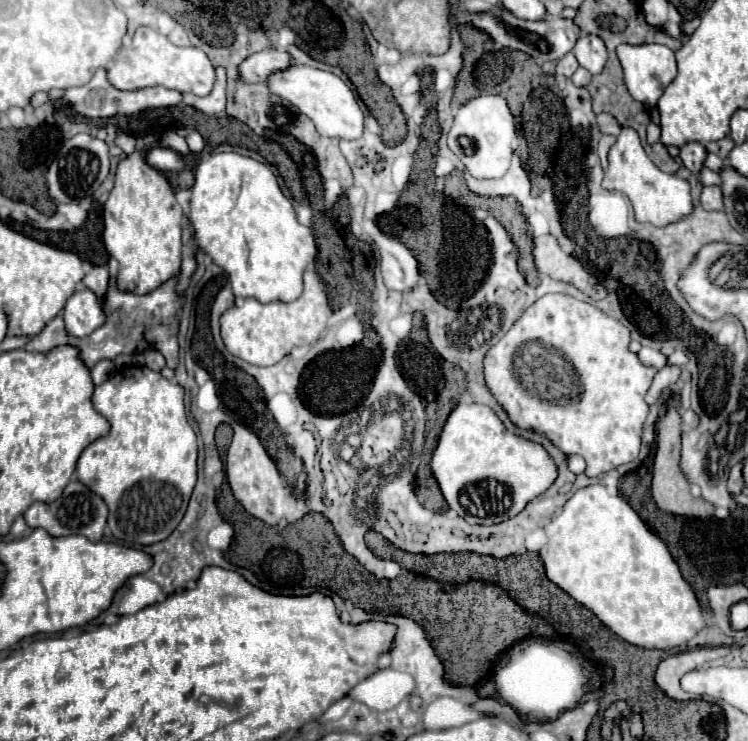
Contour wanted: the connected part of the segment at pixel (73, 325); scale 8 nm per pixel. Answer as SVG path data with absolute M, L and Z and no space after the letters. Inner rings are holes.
M81 289L67 299L63 319L67 333L71 337L83 339L105 323L105 313L99 307L97 295L91 289Z

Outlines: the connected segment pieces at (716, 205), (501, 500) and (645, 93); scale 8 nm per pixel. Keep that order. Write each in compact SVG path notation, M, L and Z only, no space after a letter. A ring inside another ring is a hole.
M711 185L711 187L703 187L701 191L701 205L703 209L707 211L715 211L715 209L721 209L723 207L723 201L721 201L721 189L717 185Z
M469 393L461 395L443 427L431 459L431 471L445 501L459 517L471 525L495 525L515 517L529 501L543 495L557 479L557 465L541 443L507 431L491 407L466 403L466 399L471 399ZM485 479L497 481L489 481L491 489L479 489L487 485Z
M619 45L617 57L621 61L621 67L625 73L625 83L627 83L631 97L645 103L647 107L655 107L659 97L663 95L663 89L677 75L675 53L665 45Z

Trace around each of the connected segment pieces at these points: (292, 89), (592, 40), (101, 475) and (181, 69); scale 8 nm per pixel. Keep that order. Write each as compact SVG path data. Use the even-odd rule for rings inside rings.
M293 65L285 71L273 73L267 81L271 93L287 99L289 103L297 105L301 113L305 113L317 127L317 131L325 137L337 139L359 139L363 135L363 109L359 105L357 95L353 93L351 85L345 83L331 71L321 71L309 65Z
M581 35L575 49L573 49L581 67L589 69L591 73L601 73L607 61L607 49L599 35Z
M143 365L119 369L111 379L95 387L93 405L111 423L109 435L93 441L77 461L77 477L95 491L109 507L109 531L115 539L127 543L151 545L167 539L187 511L191 491L197 483L197 435L185 415L185 389L171 383L159 371Z
M141 27L133 35L131 47L123 49L117 53L113 63L107 67L107 77L109 81L121 89L121 91L135 91L143 87L153 87L153 85L163 85L167 89L175 91L191 91L195 95L209 95L213 85L215 85L215 69L209 61L209 57L197 49L197 47L177 47L173 45L165 35Z

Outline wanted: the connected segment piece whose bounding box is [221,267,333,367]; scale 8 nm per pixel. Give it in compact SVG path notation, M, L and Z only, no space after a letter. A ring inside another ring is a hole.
M307 267L303 281L305 289L301 297L291 303L263 305L257 299L245 299L243 303L227 309L221 315L221 337L225 341L227 351L251 365L267 367L289 355L293 347L317 343L323 329L327 327L329 317L333 315L333 307L315 267Z

